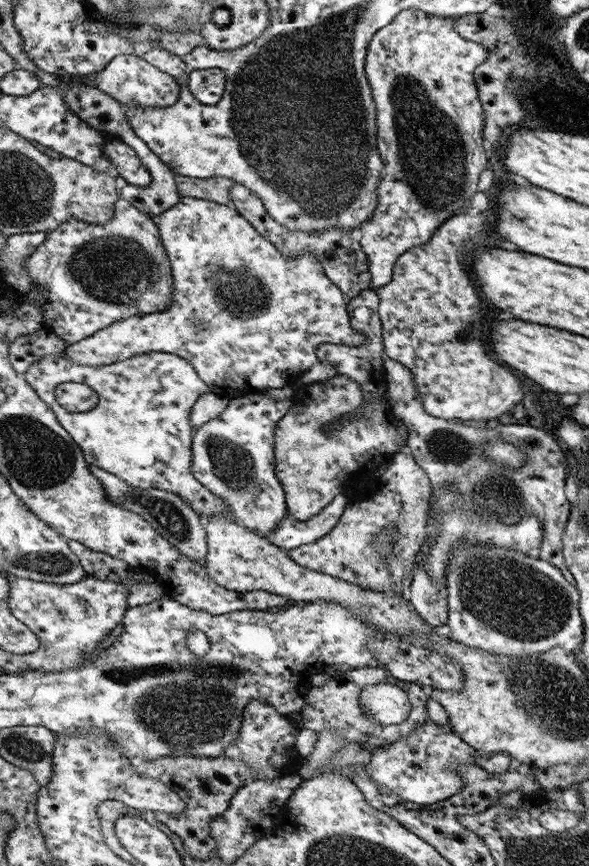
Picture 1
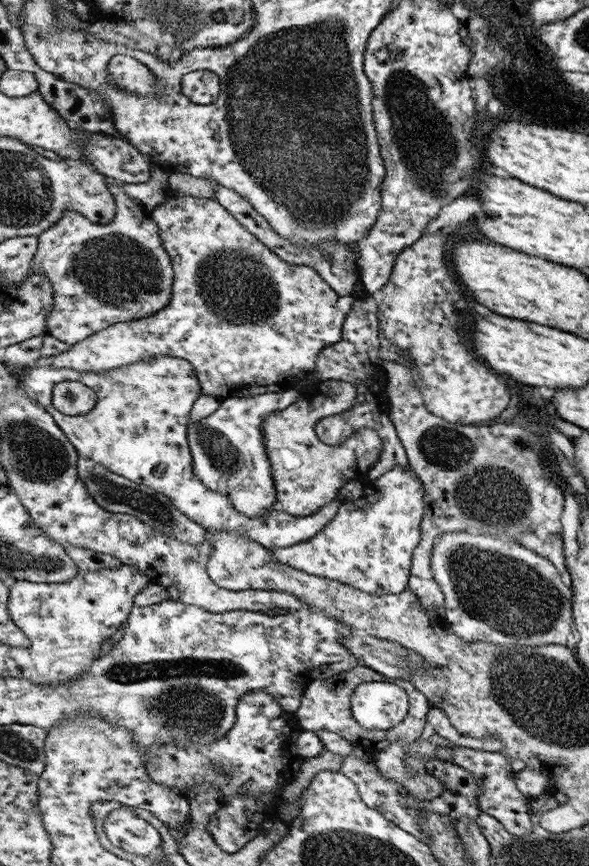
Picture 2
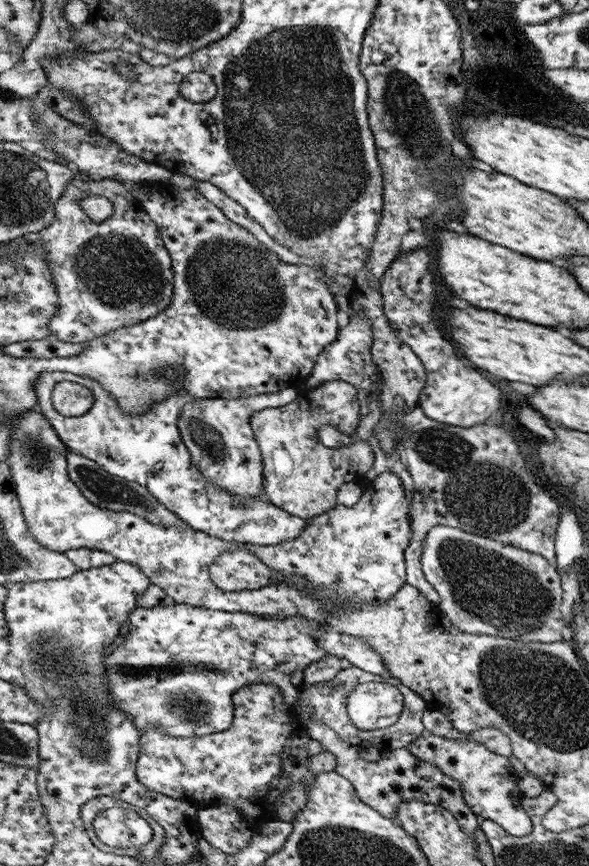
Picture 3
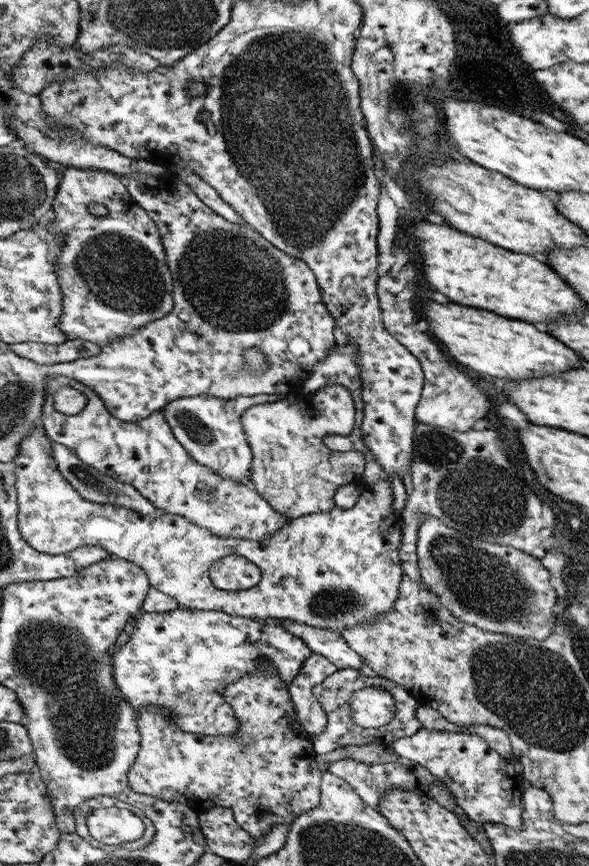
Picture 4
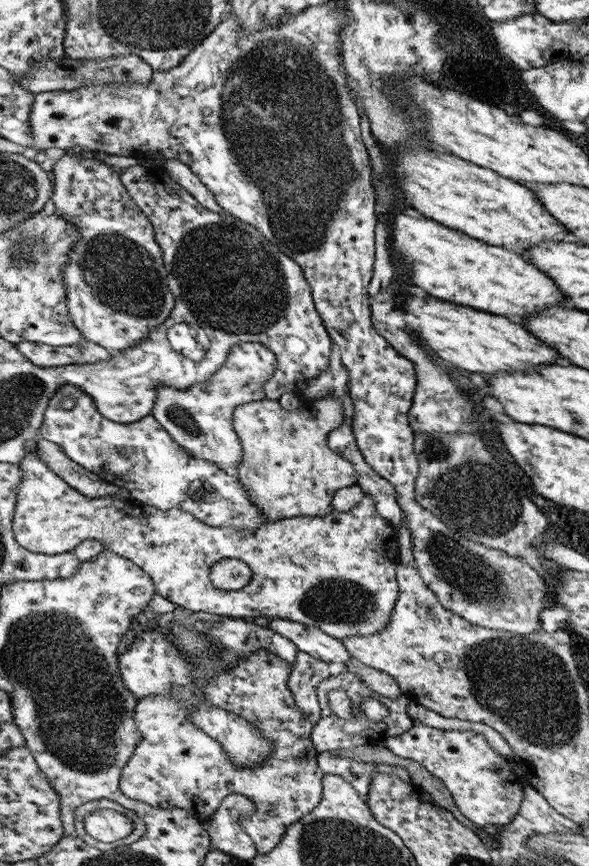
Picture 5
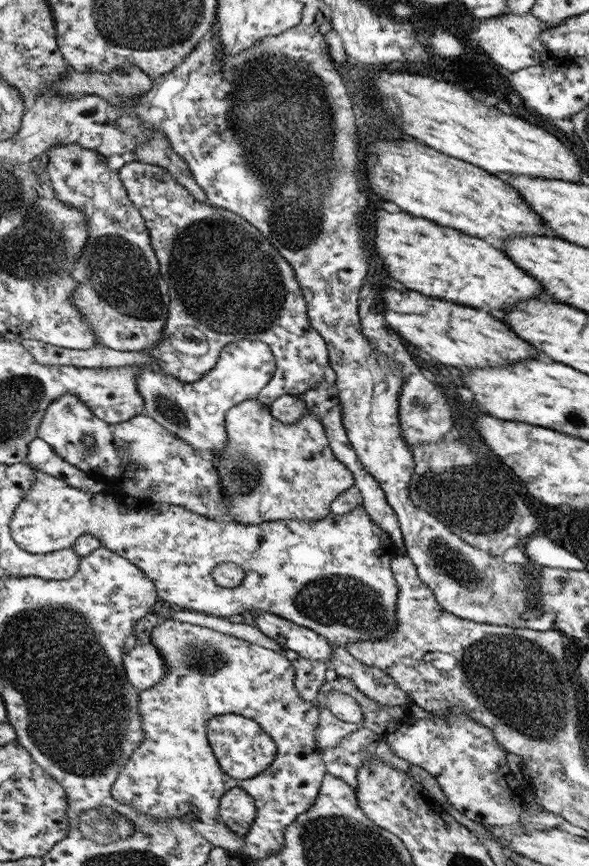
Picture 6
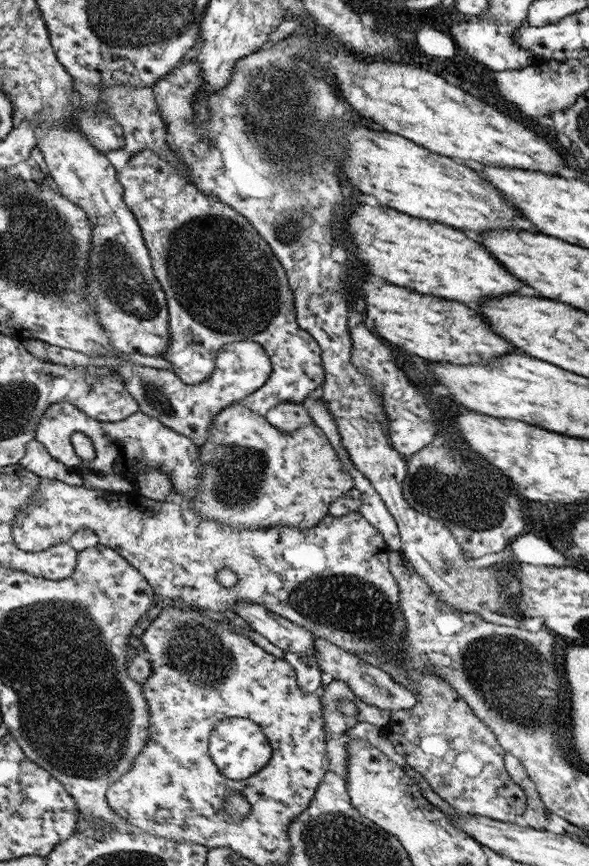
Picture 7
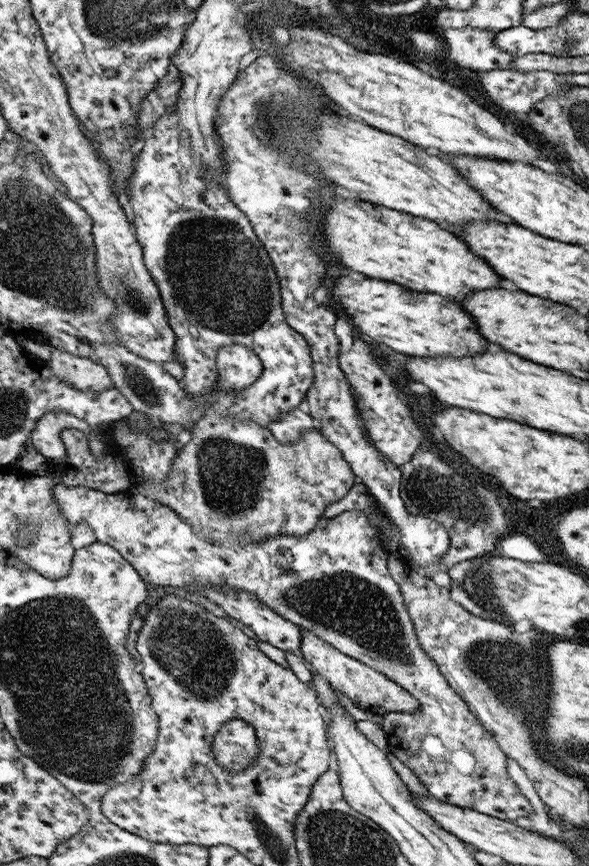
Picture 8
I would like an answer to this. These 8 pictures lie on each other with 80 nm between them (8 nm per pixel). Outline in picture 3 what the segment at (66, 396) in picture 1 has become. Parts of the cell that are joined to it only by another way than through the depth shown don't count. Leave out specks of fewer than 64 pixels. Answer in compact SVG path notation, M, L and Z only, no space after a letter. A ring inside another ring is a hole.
M60 382L52 391L53 407L62 416L82 416L91 409L94 395L77 382Z

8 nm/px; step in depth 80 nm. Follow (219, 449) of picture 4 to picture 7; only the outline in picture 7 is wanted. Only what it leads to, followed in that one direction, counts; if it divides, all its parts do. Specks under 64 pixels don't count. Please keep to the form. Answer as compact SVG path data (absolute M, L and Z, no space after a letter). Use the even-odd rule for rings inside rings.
M237 341L223 346L215 362L215 372L198 384L185 383L174 371L137 365L132 361L122 361L113 369L119 374L128 394L138 403L140 412L152 415L164 426L201 445L211 437L211 426L219 412L262 388L274 367L264 346Z

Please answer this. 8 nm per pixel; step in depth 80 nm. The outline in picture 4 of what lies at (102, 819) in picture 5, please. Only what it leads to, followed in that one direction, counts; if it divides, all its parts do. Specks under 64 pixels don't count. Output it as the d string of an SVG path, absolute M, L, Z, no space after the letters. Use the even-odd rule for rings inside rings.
M116 807L92 810L86 824L90 836L110 848L137 840L144 834L144 823L138 816Z

